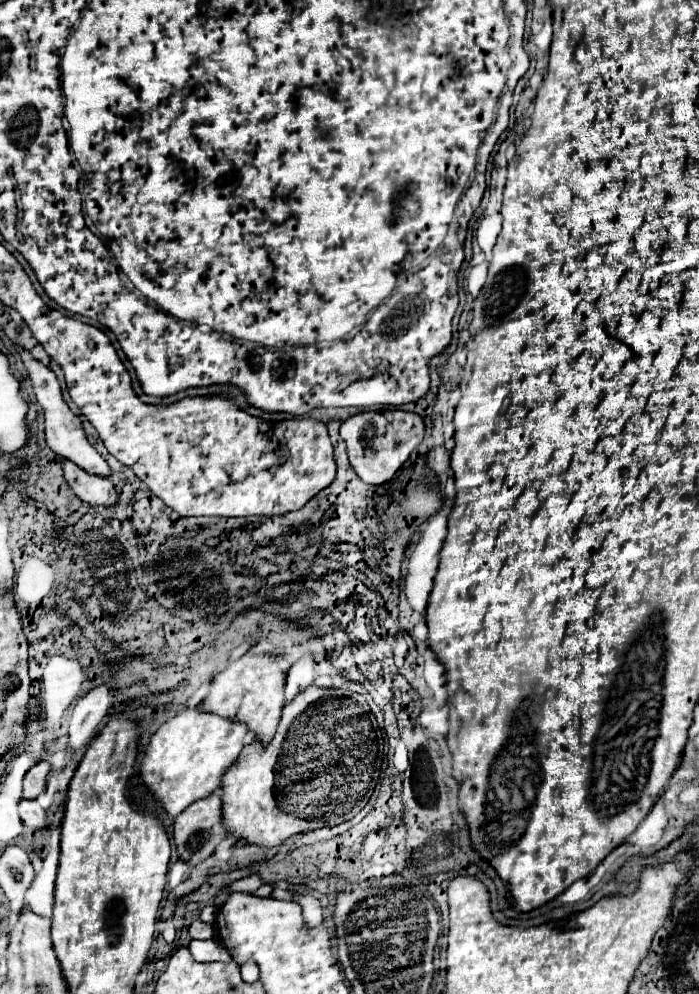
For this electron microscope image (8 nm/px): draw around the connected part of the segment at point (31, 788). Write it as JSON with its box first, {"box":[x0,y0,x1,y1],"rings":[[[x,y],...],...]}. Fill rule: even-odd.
{"box":[22,761,50,799],"rings":[[[40,761],[38,765],[34,765],[26,773],[26,777],[24,777],[24,793],[22,793],[24,799],[36,799],[44,791],[48,771],[50,771],[50,765],[46,761]]]}

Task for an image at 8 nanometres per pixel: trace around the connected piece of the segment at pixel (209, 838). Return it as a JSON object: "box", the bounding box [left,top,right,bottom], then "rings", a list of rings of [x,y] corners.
{"box":[174,795,226,865],"rings":[[[210,795],[192,803],[174,819],[174,841],[180,861],[190,865],[202,863],[226,837],[220,805],[220,797]]]}

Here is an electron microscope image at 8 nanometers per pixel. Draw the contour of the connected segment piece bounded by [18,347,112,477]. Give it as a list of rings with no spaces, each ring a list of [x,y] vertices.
[[[18,347],[18,353],[22,355],[22,361],[28,369],[28,375],[30,375],[30,381],[32,381],[32,387],[34,387],[34,393],[36,393],[36,399],[40,403],[40,407],[44,409],[44,423],[46,423],[46,443],[48,447],[62,459],[68,459],[72,463],[76,463],[80,469],[84,469],[86,473],[90,475],[100,475],[100,477],[110,477],[112,475],[112,469],[108,467],[108,463],[104,461],[104,457],[88,443],[86,439],[86,433],[84,433],[84,427],[82,427],[82,421],[80,417],[76,417],[72,413],[72,409],[66,405],[66,401],[62,399],[62,391],[60,391],[60,383],[56,379],[56,375],[52,373],[52,369],[36,363],[32,359],[32,355],[28,355],[24,349]]]

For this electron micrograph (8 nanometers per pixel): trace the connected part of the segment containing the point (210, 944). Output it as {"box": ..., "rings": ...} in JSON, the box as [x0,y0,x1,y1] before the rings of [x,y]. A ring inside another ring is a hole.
{"box":[190,941,232,961],"rings":[[[192,941],[190,953],[196,961],[232,961],[228,951],[218,941]]]}

